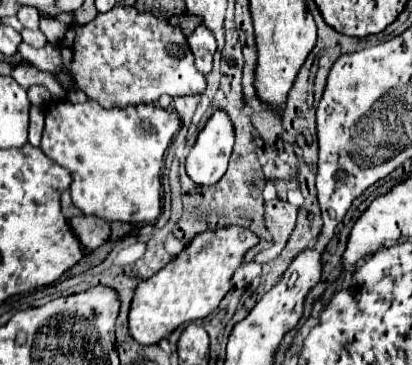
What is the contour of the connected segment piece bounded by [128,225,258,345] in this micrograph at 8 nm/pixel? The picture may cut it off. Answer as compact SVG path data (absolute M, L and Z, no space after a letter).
M238 225L216 227L198 233L164 269L138 283L134 289L128 315L132 337L140 345L154 345L160 339L166 339L182 323L210 315L230 289L230 277L240 265L242 257L256 243L258 237L250 229Z

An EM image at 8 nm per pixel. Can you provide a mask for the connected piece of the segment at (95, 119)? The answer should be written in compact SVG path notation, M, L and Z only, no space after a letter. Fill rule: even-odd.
M68 99L50 101L46 109L46 125L42 133L42 151L70 169L72 203L84 213L102 217L106 221L124 223L150 223L160 215L162 183L160 171L164 167L164 153L170 147L174 133L180 129L180 117L176 111L166 111L158 105L128 105L126 109L104 109L96 101L72 103Z

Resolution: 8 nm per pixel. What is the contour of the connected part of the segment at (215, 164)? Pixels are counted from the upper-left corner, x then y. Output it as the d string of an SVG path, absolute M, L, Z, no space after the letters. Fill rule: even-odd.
M216 111L200 131L186 159L186 175L196 185L214 185L228 169L234 129L224 111Z

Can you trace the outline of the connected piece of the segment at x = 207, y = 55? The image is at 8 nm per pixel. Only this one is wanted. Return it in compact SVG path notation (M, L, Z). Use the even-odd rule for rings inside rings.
M198 25L194 29L194 33L188 37L188 43L196 57L196 69L206 75L212 69L212 57L216 53L214 35L210 33L210 29L206 25Z

